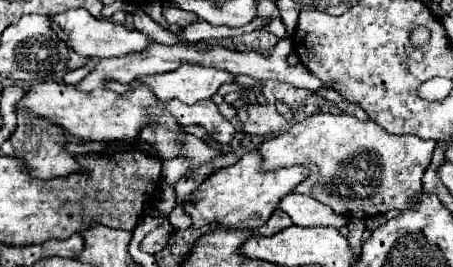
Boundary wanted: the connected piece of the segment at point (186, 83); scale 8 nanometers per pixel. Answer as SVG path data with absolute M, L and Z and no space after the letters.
M185 63L175 71L167 71L161 75L159 73L147 75L137 81L149 83L153 93L161 101L179 99L187 105L193 105L201 99L211 99L221 85L233 83L233 73L229 73L225 69Z

